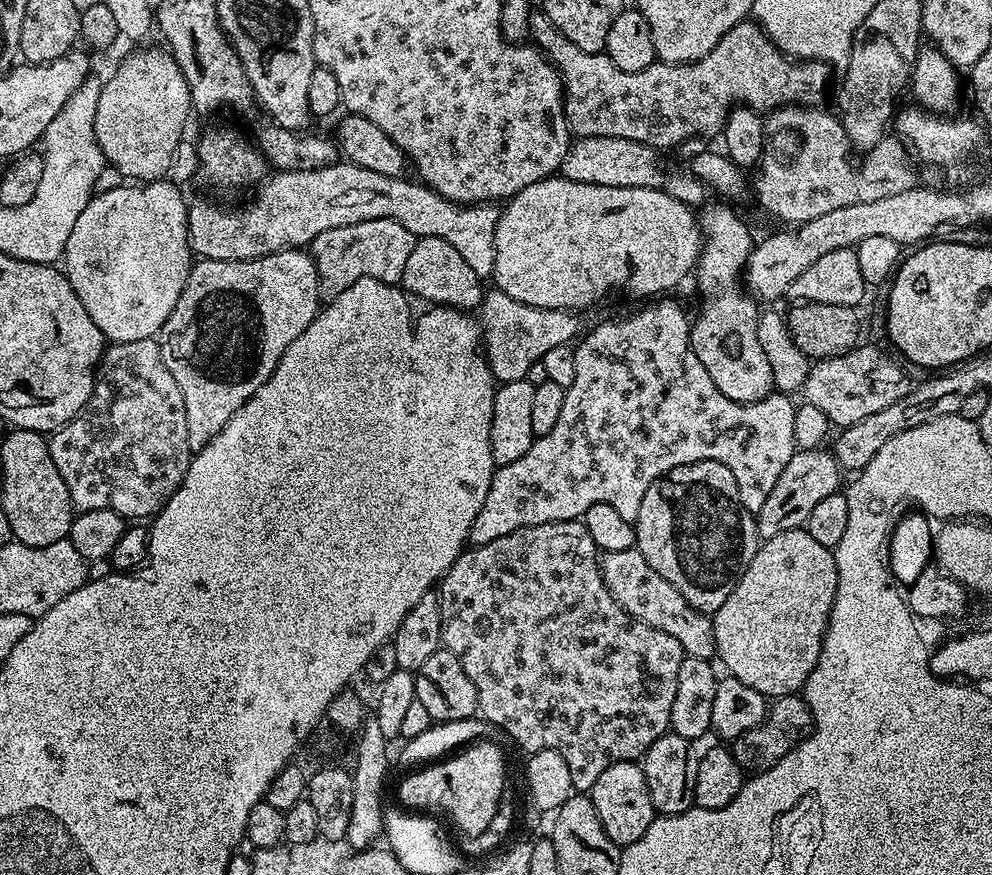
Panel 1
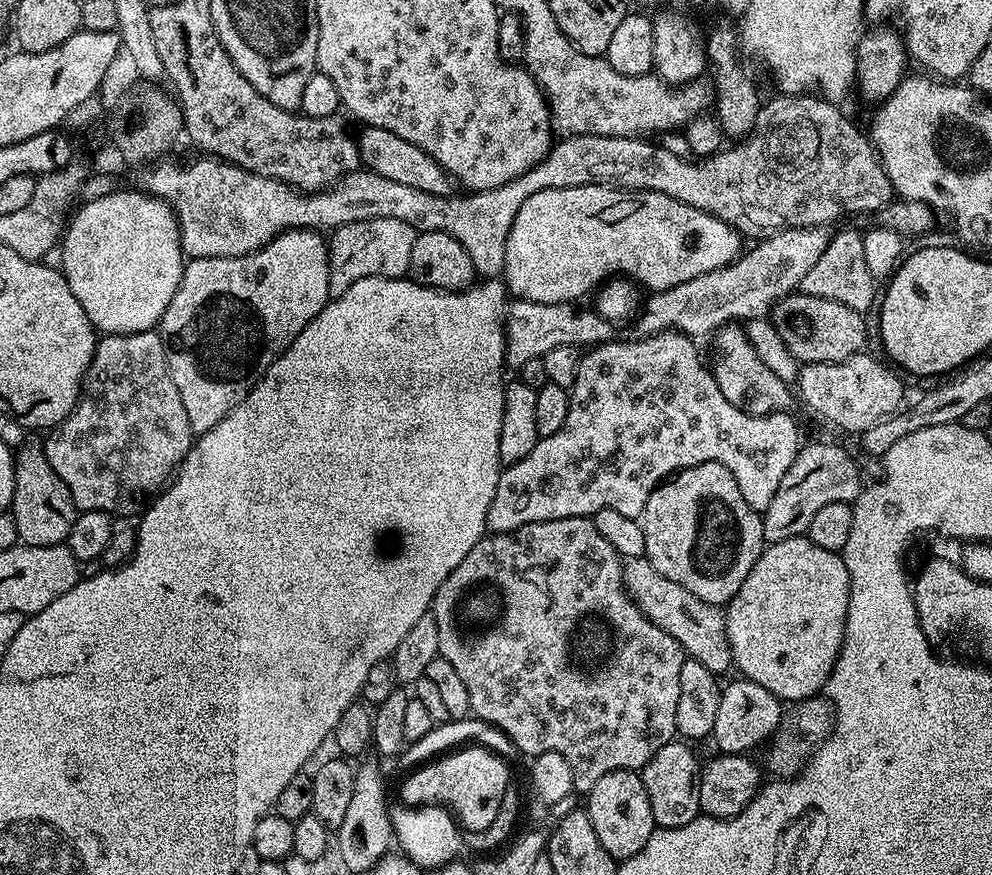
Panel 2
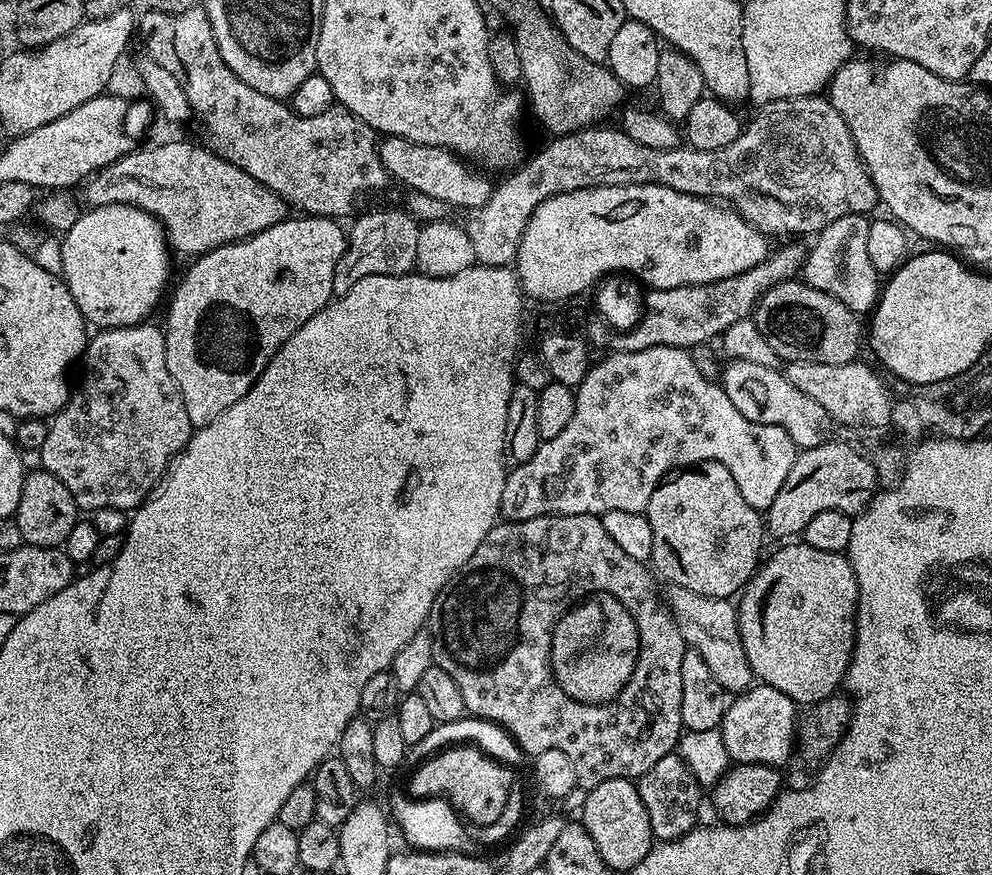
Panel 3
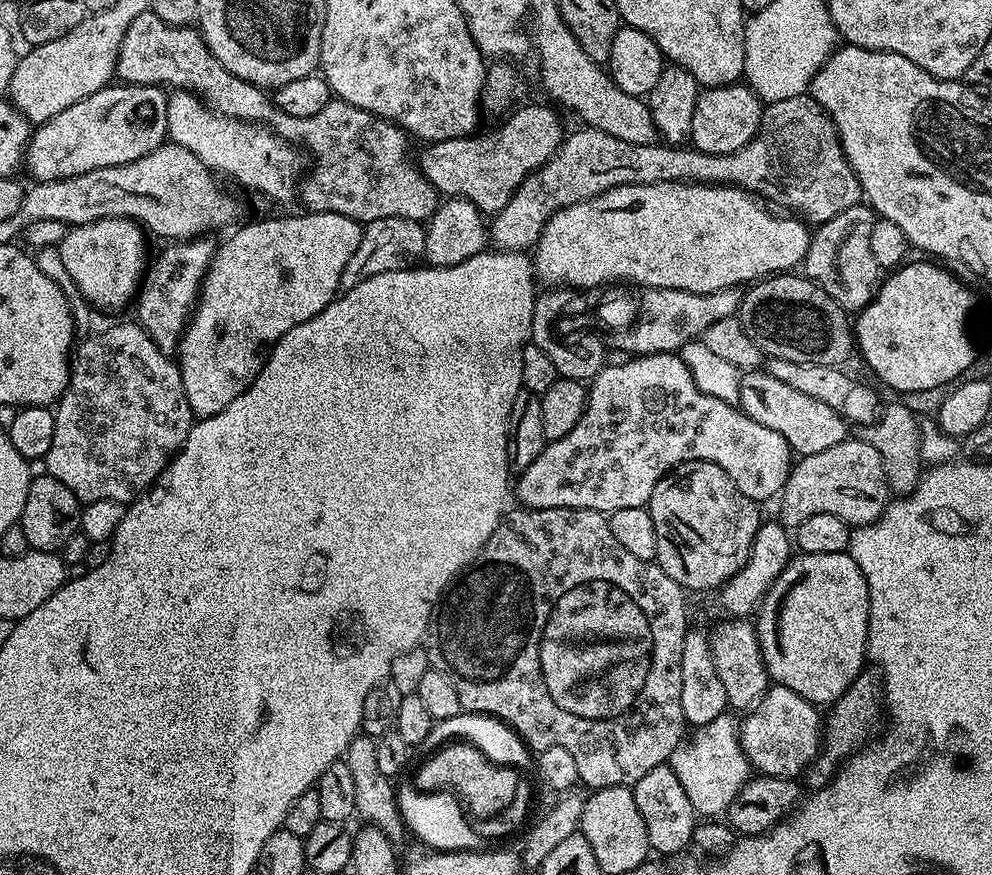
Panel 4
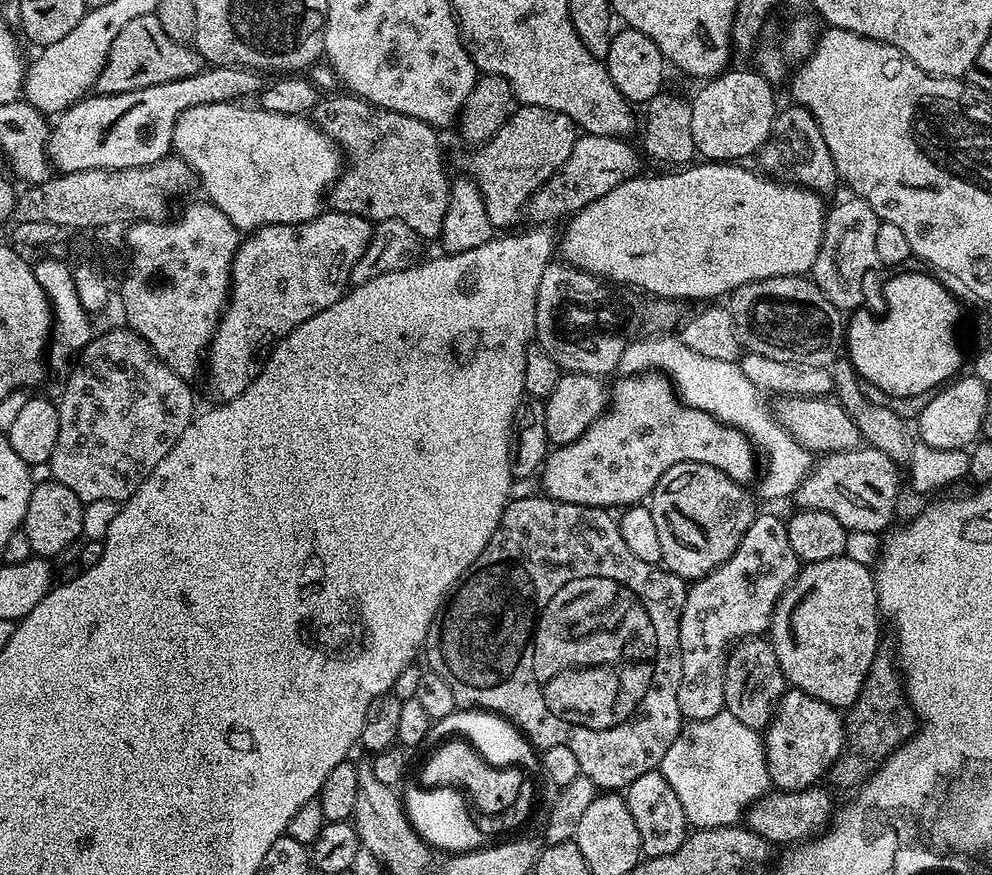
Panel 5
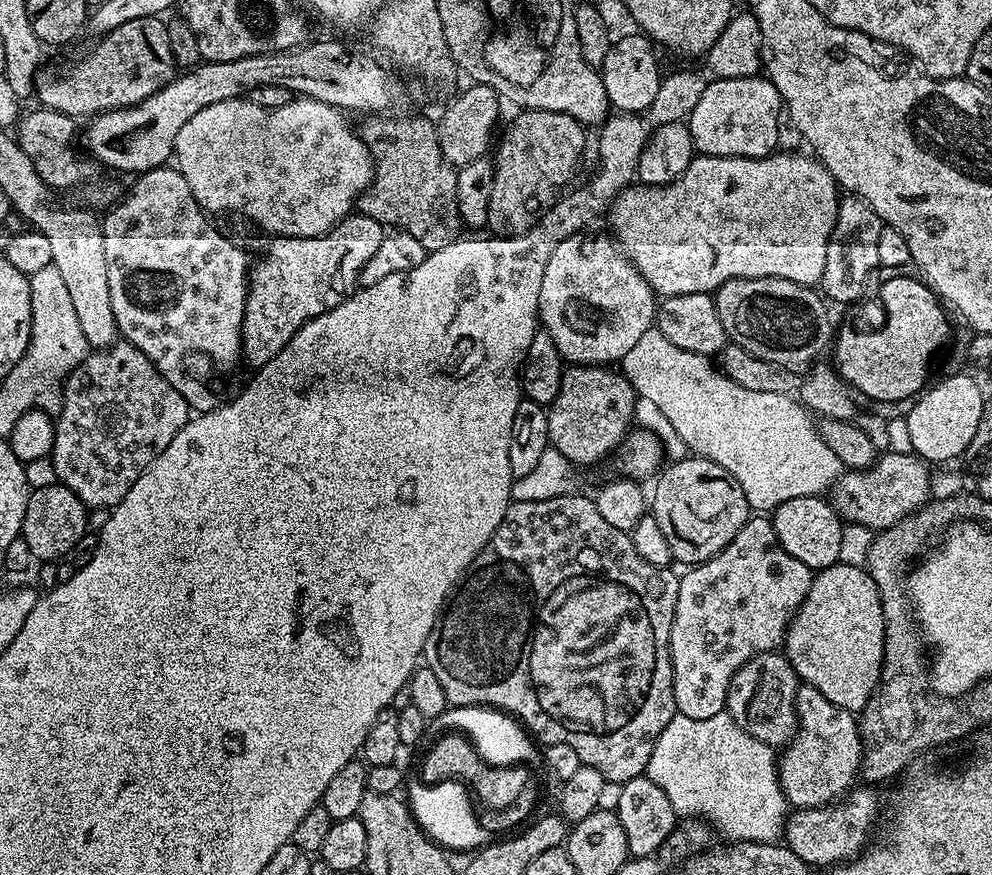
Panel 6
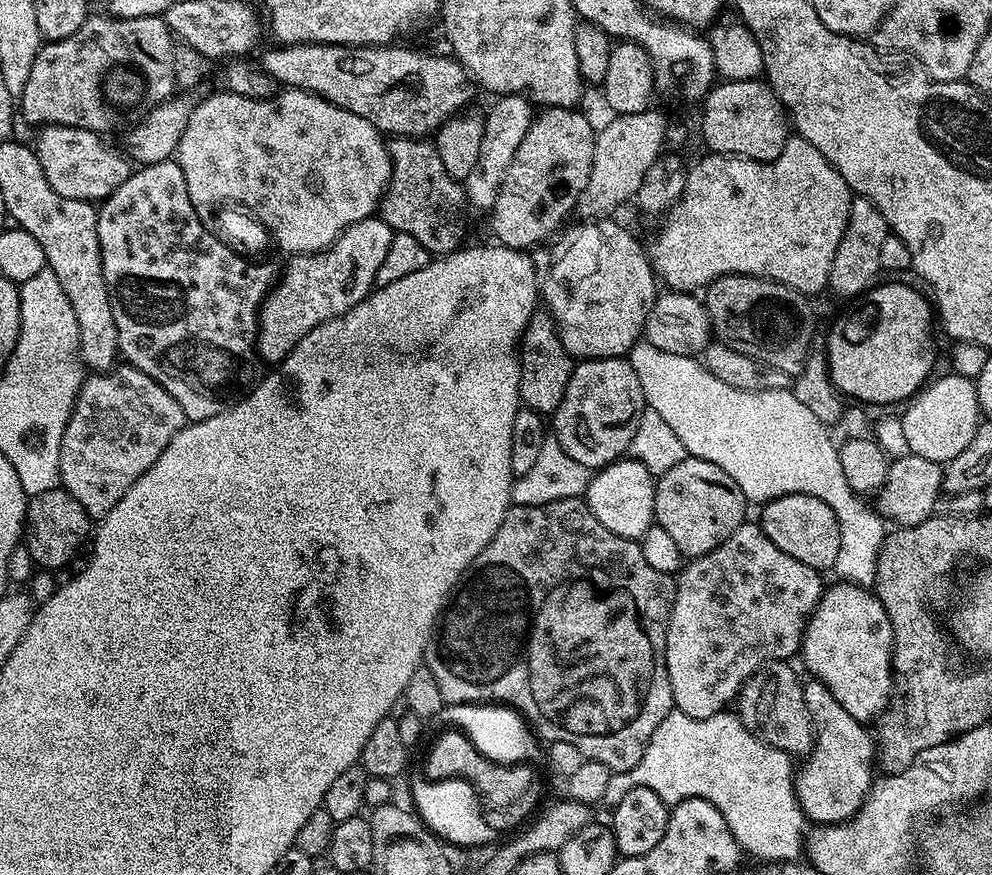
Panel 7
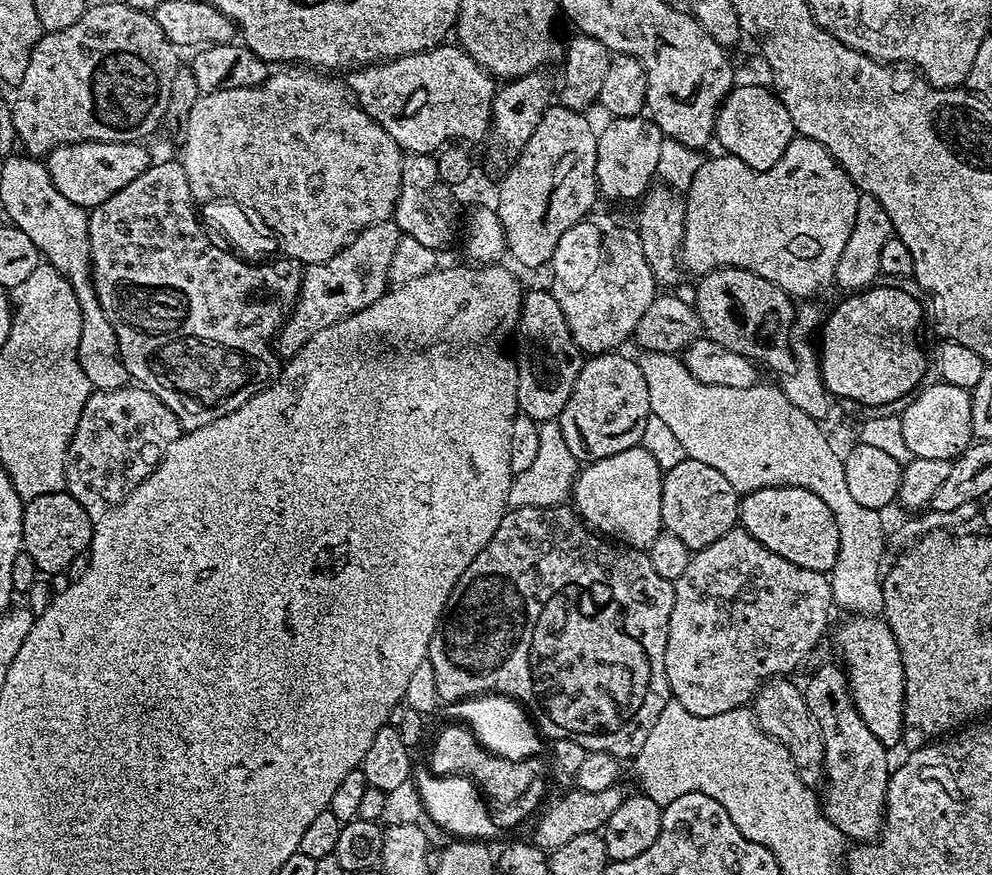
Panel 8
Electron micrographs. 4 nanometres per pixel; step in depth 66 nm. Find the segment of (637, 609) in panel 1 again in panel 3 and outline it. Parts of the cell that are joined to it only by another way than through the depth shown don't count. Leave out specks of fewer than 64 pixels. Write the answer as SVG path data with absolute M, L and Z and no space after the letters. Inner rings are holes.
M677 584L671 585L667 590L666 607L672 613L672 621L678 626L685 645L698 653L706 666L710 666L710 674L714 674L718 686L722 686L729 694L739 694L751 688L754 677L746 658L746 650L742 646L736 617L737 605L728 598L694 594L694 590L686 590Z

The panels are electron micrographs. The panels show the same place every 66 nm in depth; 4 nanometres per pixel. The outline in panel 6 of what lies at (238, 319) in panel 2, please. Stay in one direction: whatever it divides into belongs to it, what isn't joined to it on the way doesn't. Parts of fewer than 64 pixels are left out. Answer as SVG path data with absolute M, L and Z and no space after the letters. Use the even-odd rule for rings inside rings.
M349 214L340 223L335 224L329 232L310 238L290 238L278 236L271 241L272 245L264 252L260 261L253 263L248 277L248 297L244 307L244 329L240 331L240 342L245 357L253 360L256 366L270 362L294 338L294 334L306 322L334 310L347 300L358 288L358 274L370 258L374 258L374 250L382 246L385 225L374 218L359 214Z

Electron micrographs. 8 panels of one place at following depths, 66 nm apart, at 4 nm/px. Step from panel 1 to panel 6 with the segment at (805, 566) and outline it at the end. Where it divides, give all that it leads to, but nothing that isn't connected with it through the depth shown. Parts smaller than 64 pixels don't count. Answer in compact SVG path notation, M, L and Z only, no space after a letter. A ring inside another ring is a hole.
M838 563L819 569L812 577L812 585L784 635L783 655L792 663L793 670L803 683L814 686L847 712L859 714L880 687L880 671L884 657L884 615L878 586L870 578L867 567Z

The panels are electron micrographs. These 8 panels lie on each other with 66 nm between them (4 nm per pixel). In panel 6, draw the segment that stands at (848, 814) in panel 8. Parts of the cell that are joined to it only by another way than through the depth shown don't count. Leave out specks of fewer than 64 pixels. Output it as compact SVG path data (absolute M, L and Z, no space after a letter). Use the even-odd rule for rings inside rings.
M801 683L796 690L796 734L779 753L778 765L781 789L793 809L823 808L839 801L857 783L862 768L857 717L834 706L822 690Z

